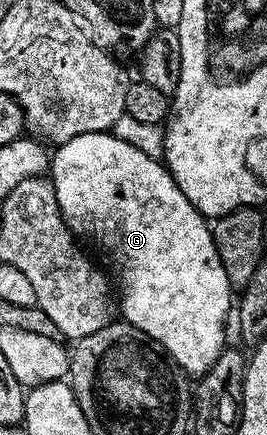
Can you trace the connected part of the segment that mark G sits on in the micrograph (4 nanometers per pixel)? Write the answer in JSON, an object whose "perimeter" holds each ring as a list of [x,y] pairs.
{"perimeter":[[[89,132],[81,136],[73,136],[73,140],[58,143],[54,150],[55,155],[52,158],[50,155],[49,158],[49,177],[57,192],[57,204],[61,208],[65,224],[71,229],[72,234],[81,236],[81,238],[83,234],[84,243],[92,242],[99,250],[111,250],[111,262],[115,265],[116,279],[114,278],[114,281],[117,286],[117,281],[119,281],[119,286],[123,289],[123,298],[121,294],[122,317],[130,326],[141,328],[141,332],[153,336],[153,340],[157,340],[157,344],[166,348],[169,356],[173,356],[173,360],[177,360],[177,364],[182,370],[186,370],[188,375],[202,376],[206,370],[213,368],[217,356],[225,348],[226,342],[223,341],[227,338],[227,313],[230,310],[232,313],[233,310],[233,288],[225,276],[225,268],[221,268],[221,256],[215,247],[208,219],[199,214],[197,208],[193,208],[193,204],[189,204],[189,200],[185,200],[185,192],[181,192],[181,188],[177,188],[173,176],[160,159],[145,156],[145,152],[133,148],[133,144],[125,144],[125,140],[121,140],[114,132],[101,134]]]}

